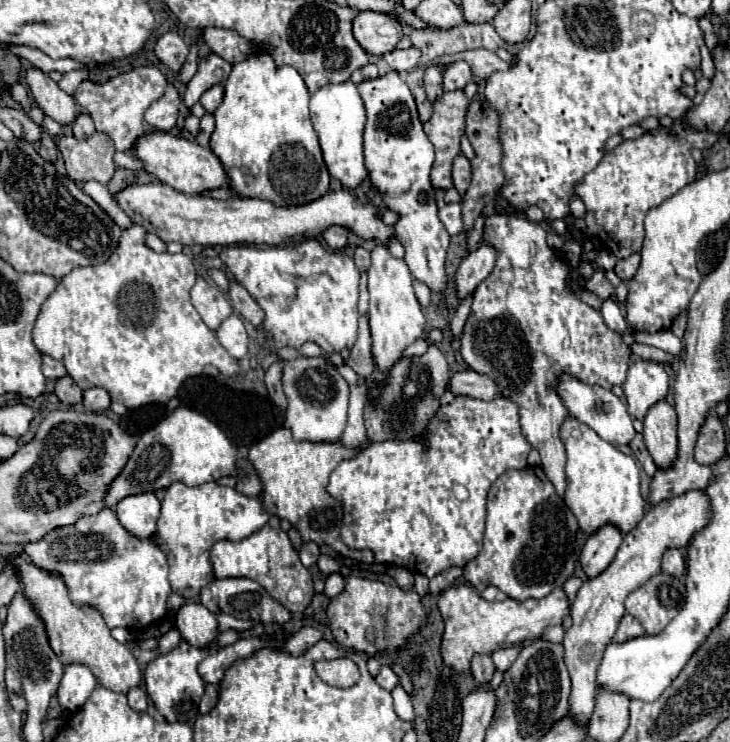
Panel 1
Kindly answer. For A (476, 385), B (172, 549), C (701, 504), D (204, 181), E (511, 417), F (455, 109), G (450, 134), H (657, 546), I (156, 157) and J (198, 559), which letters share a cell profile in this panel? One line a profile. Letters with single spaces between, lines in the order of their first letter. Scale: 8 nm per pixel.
A
B J
C H
D I
E
F G

